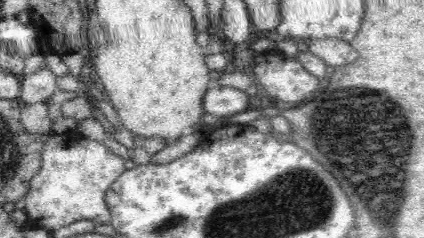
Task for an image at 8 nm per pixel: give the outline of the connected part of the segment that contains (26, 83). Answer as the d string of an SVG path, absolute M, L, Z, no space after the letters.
M47 64L45 68L23 75L21 93L17 99L25 105L33 105L49 98L58 89L57 76L51 72Z

